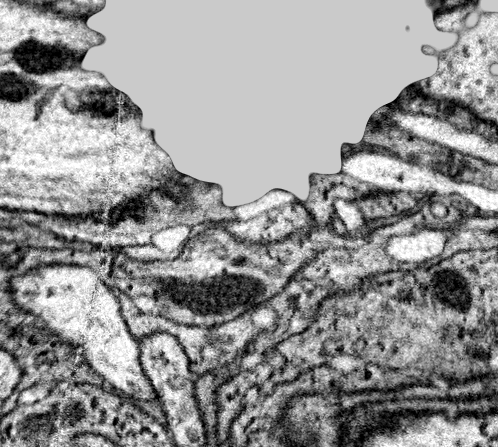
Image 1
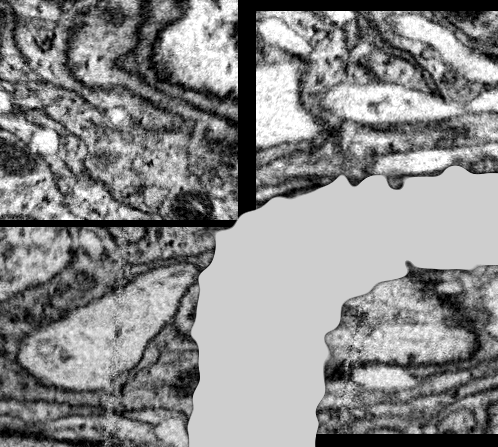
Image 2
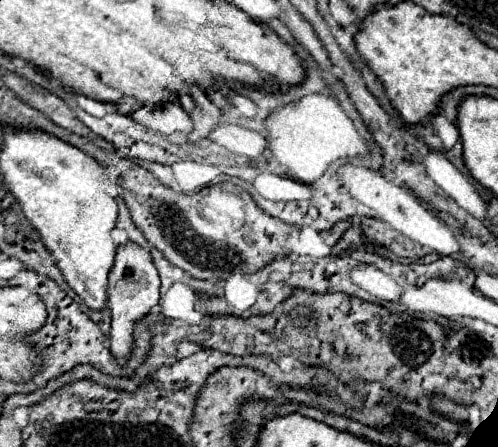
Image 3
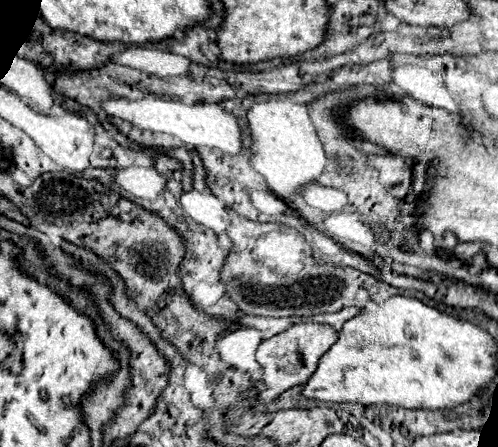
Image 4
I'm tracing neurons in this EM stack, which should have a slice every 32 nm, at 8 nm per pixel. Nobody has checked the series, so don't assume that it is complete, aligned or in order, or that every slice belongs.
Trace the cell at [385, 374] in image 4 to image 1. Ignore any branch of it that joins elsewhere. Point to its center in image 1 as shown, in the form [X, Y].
[85, 311]

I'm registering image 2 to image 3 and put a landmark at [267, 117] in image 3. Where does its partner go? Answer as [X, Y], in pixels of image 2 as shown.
[467, 292]

